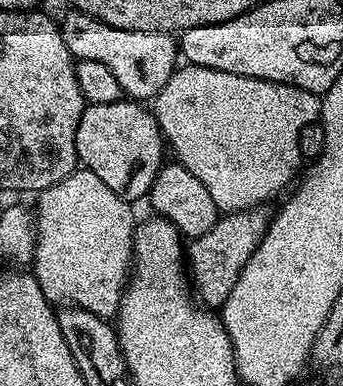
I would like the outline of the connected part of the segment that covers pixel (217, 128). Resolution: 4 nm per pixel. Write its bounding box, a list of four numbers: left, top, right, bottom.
[152,63,322,215]

